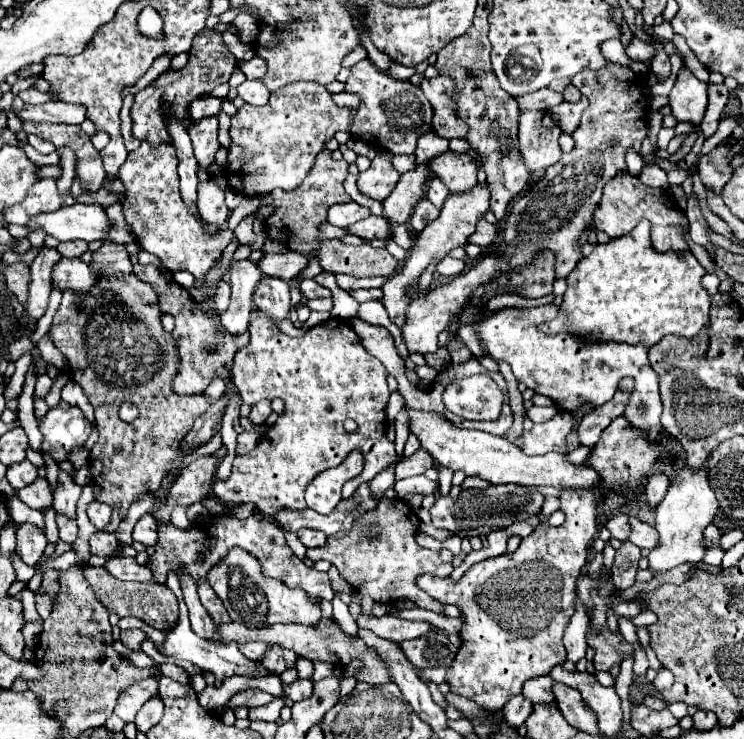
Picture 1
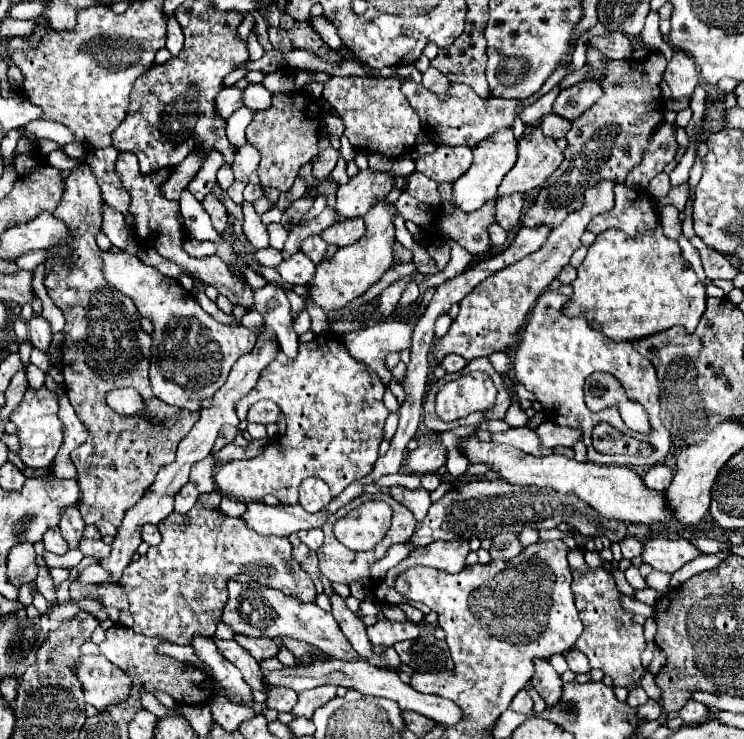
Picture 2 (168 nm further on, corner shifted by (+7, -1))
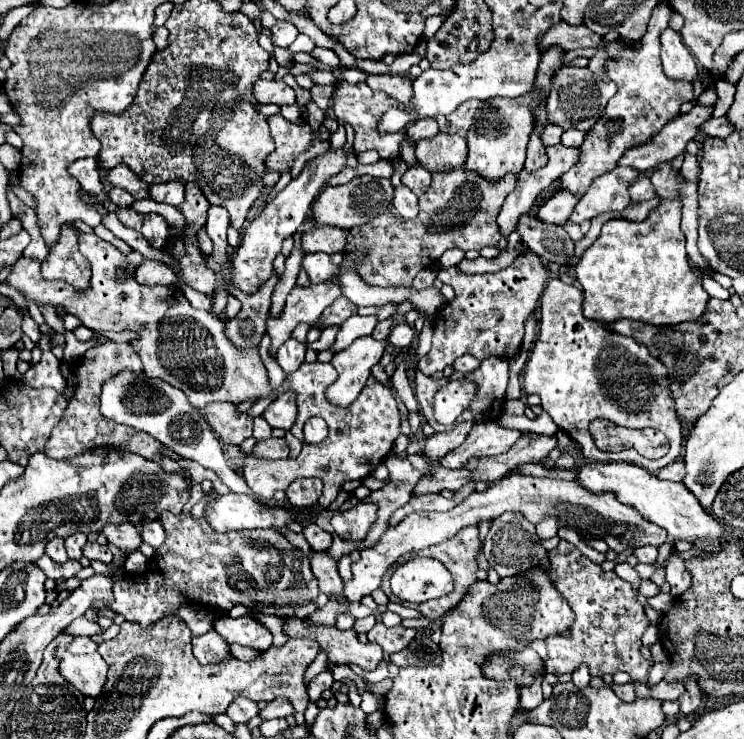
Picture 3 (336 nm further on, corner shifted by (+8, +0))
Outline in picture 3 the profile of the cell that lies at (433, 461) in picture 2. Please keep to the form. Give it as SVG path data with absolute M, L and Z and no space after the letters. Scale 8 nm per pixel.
M468 420L468 422L456 424L450 430L438 432L432 438L426 438L426 442L424 442L424 456L430 458L430 460L440 460L444 454L448 454L448 450L454 450L456 446L460 446L466 440L466 436L470 434L472 426L474 426L474 422Z

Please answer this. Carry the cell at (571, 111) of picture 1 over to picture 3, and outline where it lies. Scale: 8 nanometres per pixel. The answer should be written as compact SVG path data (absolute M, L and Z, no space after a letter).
M548 124L548 126L544 126L544 130L542 130L542 134L540 134L540 140L544 142L544 146L558 144L562 132L564 132L564 130L562 130L560 126L556 126L556 124Z

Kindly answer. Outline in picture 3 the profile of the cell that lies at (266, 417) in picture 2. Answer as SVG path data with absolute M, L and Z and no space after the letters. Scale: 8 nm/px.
M292 392L282 394L278 400L274 400L266 408L266 412L262 416L272 428L290 430L296 422L296 394L292 394Z

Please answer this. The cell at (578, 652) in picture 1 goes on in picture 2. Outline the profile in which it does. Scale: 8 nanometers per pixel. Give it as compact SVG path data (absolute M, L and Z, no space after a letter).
M571 647L567 653L565 653L565 659L567 659L567 665L573 673L587 673L591 667L589 667L589 661L585 659L585 655L581 651L577 651L575 647Z

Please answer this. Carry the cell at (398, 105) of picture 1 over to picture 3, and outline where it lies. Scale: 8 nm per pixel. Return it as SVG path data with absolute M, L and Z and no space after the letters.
M318 70L318 72L312 72L310 78L314 82L320 82L320 84L336 84L336 94L334 94L334 114L338 120L344 120L348 124L354 126L356 130L356 140L354 140L354 148L360 152L364 150L378 150L382 158L392 158L398 154L398 148L400 148L400 142L404 138L404 134L388 134L388 136L380 136L376 132L376 126L378 126L378 118L390 108L390 106L396 106L398 102L394 98L388 98L388 94L384 92L374 92L368 84L348 84L348 82L336 82L336 78L330 74L330 72L324 72L324 70Z

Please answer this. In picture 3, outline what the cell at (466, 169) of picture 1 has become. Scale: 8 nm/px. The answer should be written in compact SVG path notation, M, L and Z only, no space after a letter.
M440 132L432 140L418 140L416 144L416 158L430 172L462 166L466 162L466 154L466 140L456 134Z

